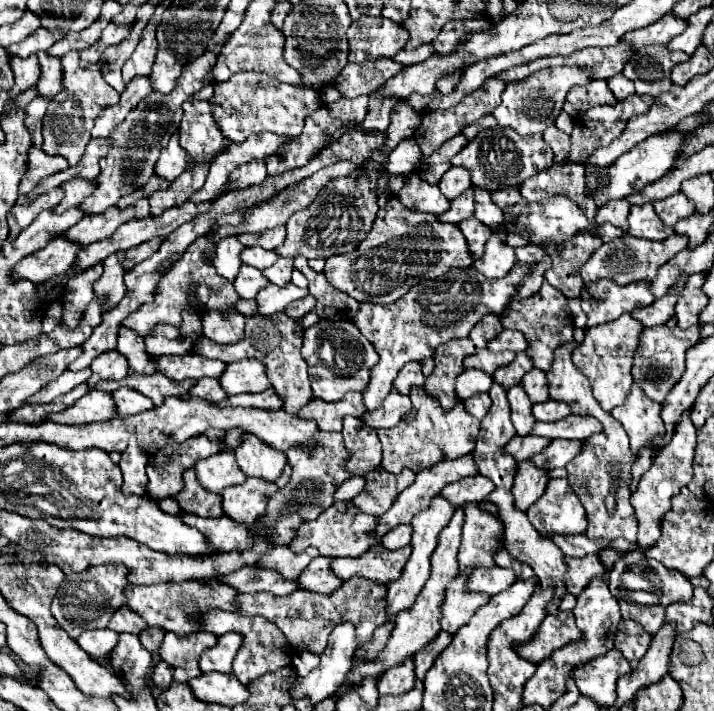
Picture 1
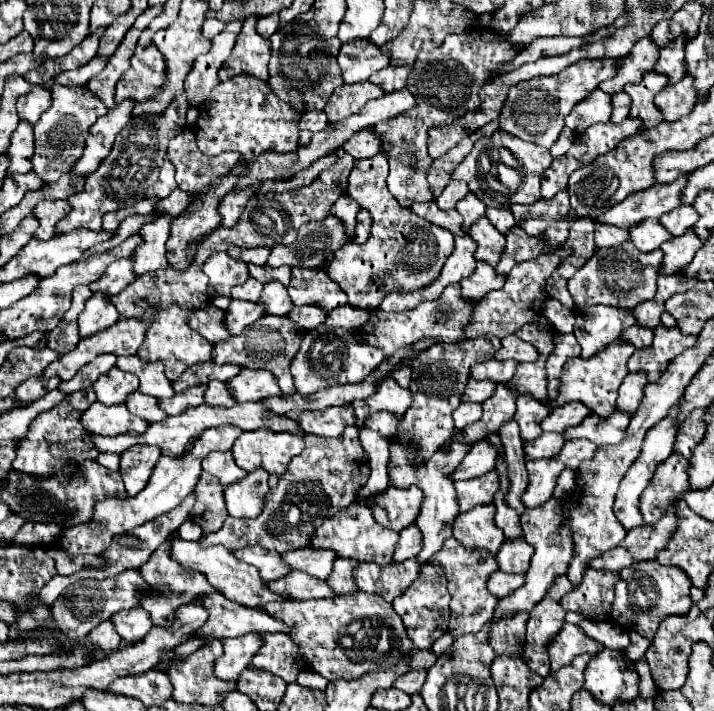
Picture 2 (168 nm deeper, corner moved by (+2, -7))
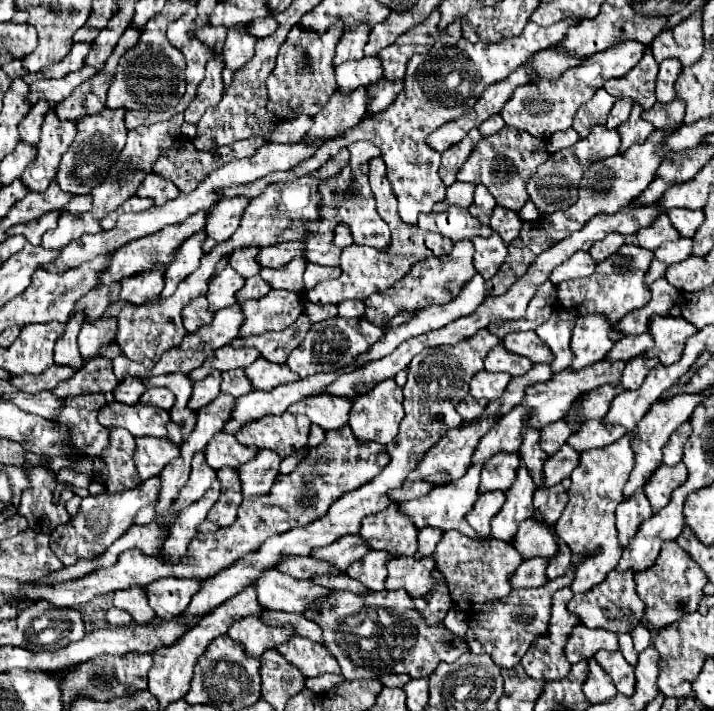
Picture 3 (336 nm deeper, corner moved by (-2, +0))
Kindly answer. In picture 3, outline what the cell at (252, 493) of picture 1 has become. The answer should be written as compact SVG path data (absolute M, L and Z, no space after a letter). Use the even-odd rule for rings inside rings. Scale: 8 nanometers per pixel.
M262 449L262 453L254 457L254 461L248 461L246 465L238 467L242 497L250 499L268 493L270 485L274 483L274 477L278 475L280 461L282 459L278 457L278 453L270 453L270 449Z

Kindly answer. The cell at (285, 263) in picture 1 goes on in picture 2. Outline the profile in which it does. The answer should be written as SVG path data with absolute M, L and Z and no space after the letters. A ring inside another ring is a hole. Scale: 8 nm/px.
M268 282L262 290L258 304L264 306L264 314L274 314L274 316L288 316L292 308L292 300L280 282Z

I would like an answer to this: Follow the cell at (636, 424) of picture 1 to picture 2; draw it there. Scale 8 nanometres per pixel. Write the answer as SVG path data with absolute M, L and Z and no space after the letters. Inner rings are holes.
M630 372L618 390L618 408L622 412L634 414L638 404L642 402L642 392L648 378L646 372Z

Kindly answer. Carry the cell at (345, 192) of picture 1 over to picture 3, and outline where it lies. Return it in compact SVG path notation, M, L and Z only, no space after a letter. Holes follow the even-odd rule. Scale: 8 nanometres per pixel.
M298 239L298 241L286 241L286 243L278 243L278 245L268 245L266 249L260 249L258 253L258 263L262 267L282 267L288 261L292 261L294 257L304 257L306 249L306 239Z

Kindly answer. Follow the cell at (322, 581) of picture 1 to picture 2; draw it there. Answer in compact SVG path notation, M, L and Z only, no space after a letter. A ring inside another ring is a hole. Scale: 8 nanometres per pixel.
M338 558L334 562L334 572L330 574L330 578L326 580L328 586L336 592L336 594L350 594L350 592L356 592L356 584L354 584L354 568L358 566L356 560L342 560Z

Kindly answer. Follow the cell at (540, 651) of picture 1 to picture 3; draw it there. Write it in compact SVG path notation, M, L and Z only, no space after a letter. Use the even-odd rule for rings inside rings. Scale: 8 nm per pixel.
M578 623L572 631L572 635L568 637L564 653L570 663L578 663L580 659L594 657L594 653L600 649L618 651L616 635L606 629L590 629L590 627Z

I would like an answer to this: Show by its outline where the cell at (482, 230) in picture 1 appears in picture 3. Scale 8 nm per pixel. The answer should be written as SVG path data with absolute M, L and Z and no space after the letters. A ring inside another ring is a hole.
M458 241L458 243L454 243L454 249L450 255L416 263L410 269L410 273L406 277L402 277L402 281L398 281L390 289L386 289L386 293L374 293L364 301L366 303L366 319L370 323L382 327L382 325L386 325L386 321L390 317L398 315L400 311L448 303L450 299L454 299L454 293L458 293L458 289L462 289L462 285L466 281L470 281L470 277L474 277L476 269L472 265L472 255L474 255L472 241Z

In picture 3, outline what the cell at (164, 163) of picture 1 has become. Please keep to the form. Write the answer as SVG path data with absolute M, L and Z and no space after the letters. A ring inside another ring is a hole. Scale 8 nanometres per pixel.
M150 173L136 191L138 197L152 197L156 205L162 205L162 203L178 197L178 193L180 191L176 189L176 185L172 181L168 181L164 177L158 177L156 173Z

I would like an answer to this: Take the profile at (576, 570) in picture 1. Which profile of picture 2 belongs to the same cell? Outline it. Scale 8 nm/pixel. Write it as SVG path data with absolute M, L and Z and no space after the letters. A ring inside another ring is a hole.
M588 568L582 578L582 584L564 596L560 600L560 606L564 610L584 614L586 618L608 622L610 604L614 602L614 584L616 584L614 572Z

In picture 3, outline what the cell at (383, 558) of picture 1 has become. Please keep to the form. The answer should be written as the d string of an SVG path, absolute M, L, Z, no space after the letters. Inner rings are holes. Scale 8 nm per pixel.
M392 557L388 561L386 587L404 589L410 597L422 597L434 585L434 581L430 579L434 567L436 565L432 557L428 557L428 569L422 565L422 561L416 561L414 557Z

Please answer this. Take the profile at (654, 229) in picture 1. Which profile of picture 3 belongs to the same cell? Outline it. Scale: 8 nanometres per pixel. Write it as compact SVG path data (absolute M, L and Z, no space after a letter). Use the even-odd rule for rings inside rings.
M666 213L658 215L654 219L654 223L646 229L638 231L638 245L644 249L658 249L662 243L666 241L676 241L680 237L680 233L670 225L670 219L666 217Z

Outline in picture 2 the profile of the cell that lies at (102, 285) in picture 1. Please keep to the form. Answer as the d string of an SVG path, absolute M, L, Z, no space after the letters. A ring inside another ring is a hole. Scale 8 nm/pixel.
M94 294L86 302L86 308L82 310L82 314L78 316L80 338L86 338L86 336L92 336L104 328L110 328L118 320L120 320L118 310L110 302L110 298L104 294Z

